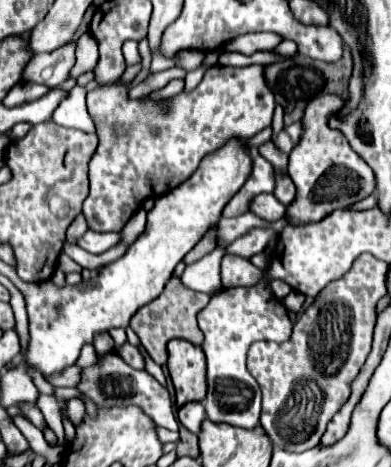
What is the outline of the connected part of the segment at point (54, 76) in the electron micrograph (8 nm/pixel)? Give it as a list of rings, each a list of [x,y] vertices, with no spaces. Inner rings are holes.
[[[69,42],[53,52],[37,54],[25,68],[23,80],[45,84],[49,88],[63,84],[65,80],[69,80],[71,68],[75,66],[75,50],[77,50],[77,42]]]

